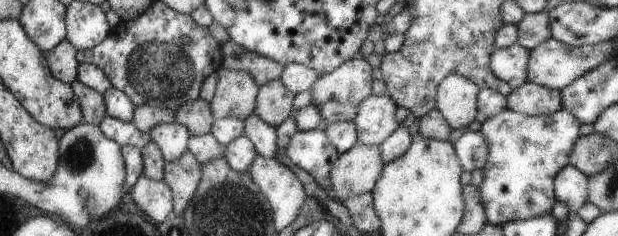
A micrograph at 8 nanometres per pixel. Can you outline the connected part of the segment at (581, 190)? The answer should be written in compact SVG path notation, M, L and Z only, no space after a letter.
M567 164L559 170L554 181L554 198L573 211L579 210L587 200L587 176Z

